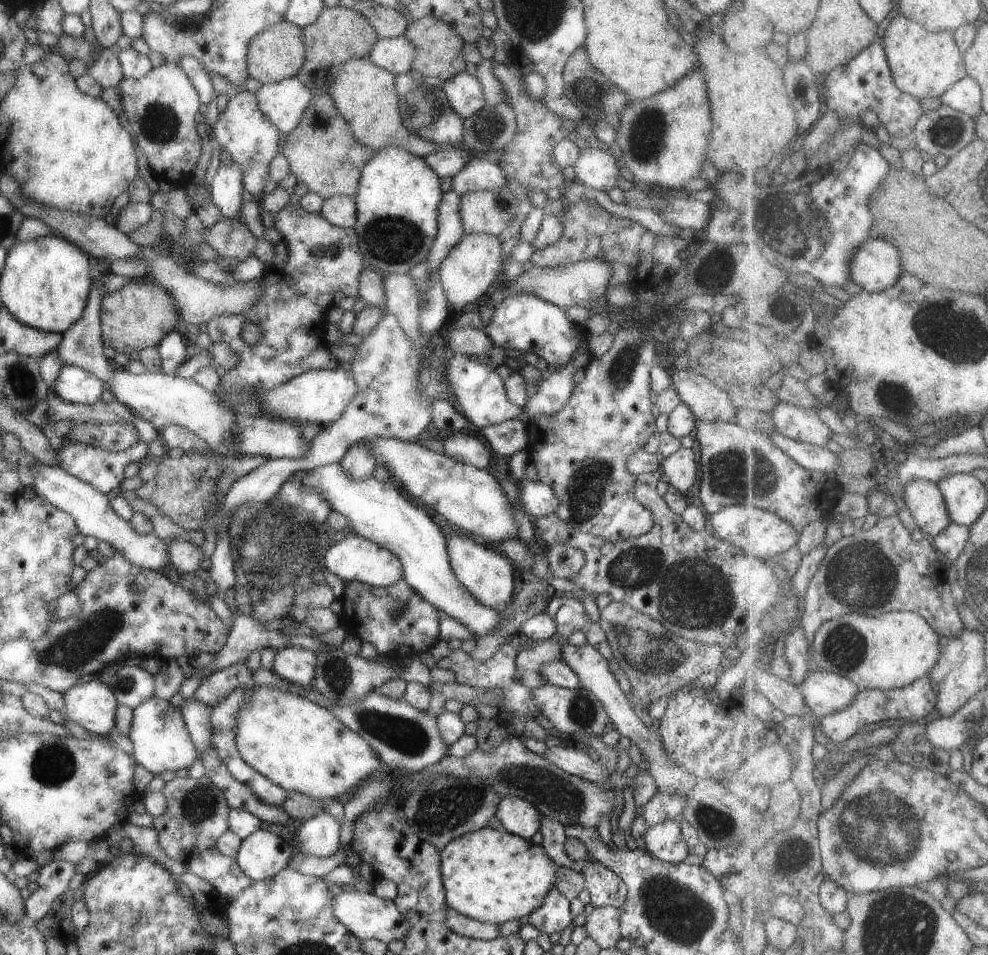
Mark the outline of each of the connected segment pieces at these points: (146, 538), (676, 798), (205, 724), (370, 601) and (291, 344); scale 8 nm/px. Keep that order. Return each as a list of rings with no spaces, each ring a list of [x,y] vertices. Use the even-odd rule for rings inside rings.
[[[35,459],[30,466],[30,470],[34,472],[35,494],[46,498],[52,506],[70,514],[76,520],[77,530],[84,536],[94,536],[94,538],[98,538],[99,542],[106,542],[108,546],[112,546],[115,552],[120,552],[130,564],[134,564],[138,568],[160,572],[168,578],[170,578],[169,569],[173,569],[176,573],[174,575],[182,578],[183,581],[187,581],[198,574],[197,571],[199,570],[196,570],[196,572],[178,570],[170,560],[166,543],[154,533],[140,534],[140,532],[136,532],[130,523],[126,522],[124,518],[120,518],[112,510],[108,496],[102,494],[98,488],[68,474],[60,465],[50,466],[48,464],[46,466],[46,464],[42,464]]]
[[[657,791],[648,801],[648,804],[644,804],[640,810],[645,823],[651,827],[668,819],[673,820],[682,814],[685,804],[686,796],[680,792]]]
[[[192,696],[182,700],[178,706],[180,714],[190,736],[193,738],[194,746],[199,754],[213,748],[212,746],[212,723],[210,722],[211,711],[202,702],[192,700]]]
[[[404,579],[386,588],[374,588],[359,582],[344,582],[342,600],[337,604],[343,626],[349,633],[375,646],[379,655],[390,660],[409,660],[428,651],[440,639],[439,610],[424,602]],[[402,606],[402,616],[392,617],[392,610]]]
[[[288,204],[284,206],[280,212],[273,215],[274,225],[273,227],[278,230],[278,244],[275,245],[275,262],[271,266],[265,266],[264,274],[260,280],[264,284],[264,296],[256,302],[256,306],[250,306],[250,310],[242,310],[242,314],[220,314],[216,318],[212,318],[208,323],[208,336],[210,336],[211,342],[224,343],[226,346],[230,346],[234,350],[234,354],[238,356],[238,364],[234,368],[227,370],[226,374],[221,377],[221,382],[224,386],[234,386],[234,384],[240,384],[240,386],[250,386],[256,390],[272,390],[280,384],[284,384],[292,378],[300,376],[302,373],[308,372],[314,369],[335,369],[340,366],[340,362],[330,353],[329,344],[324,339],[324,333],[326,332],[325,327],[330,322],[329,317],[333,317],[332,311],[335,308],[335,304],[332,304],[333,295],[337,292],[342,292],[346,297],[354,296],[358,298],[358,282],[360,282],[360,274],[366,267],[365,260],[362,258],[362,253],[358,250],[358,235],[353,228],[344,229],[330,224],[320,213],[309,213],[306,212],[299,204]],[[315,247],[319,248],[325,254],[316,255],[314,254]],[[246,322],[253,323],[261,328],[262,339],[253,345],[246,344],[242,338],[242,327]]]

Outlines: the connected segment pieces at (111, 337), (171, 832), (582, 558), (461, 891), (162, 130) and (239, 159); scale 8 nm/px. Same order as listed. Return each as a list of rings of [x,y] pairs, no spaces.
[[[151,279],[135,280],[103,296],[100,308],[100,332],[103,344],[115,352],[129,355],[148,347],[157,347],[172,330],[179,330],[182,321],[174,299]]]
[[[176,775],[161,792],[166,797],[166,812],[162,816],[153,817],[153,828],[156,829],[156,842],[168,858],[176,862],[188,862],[192,855],[214,847],[216,840],[229,830],[228,812],[231,806],[224,798],[224,792],[205,776],[193,779]]]
[[[557,544],[547,546],[545,554],[548,556],[548,571],[554,578],[564,578],[570,580],[578,576],[579,570],[587,562],[586,554],[582,550],[570,546],[569,544]]]
[[[489,827],[454,838],[444,850],[440,851],[440,856],[443,887],[449,908],[468,918],[495,925],[504,924],[508,920],[525,921],[531,912],[542,906],[550,888],[555,887],[560,870],[560,866],[548,858],[541,845]]]
[[[174,62],[153,68],[142,78],[126,78],[117,86],[122,111],[134,131],[137,148],[146,156],[150,168],[164,178],[168,174],[171,181],[193,174],[194,166],[200,158],[201,137],[196,129],[196,114],[200,110],[201,98],[186,73]]]
[[[247,90],[230,98],[226,110],[219,110],[218,118],[213,125],[213,138],[215,145],[220,145],[230,154],[234,164],[242,170],[242,184],[253,197],[260,198],[264,194],[264,186],[268,182],[269,164],[278,154],[280,131],[260,112],[256,95]]]

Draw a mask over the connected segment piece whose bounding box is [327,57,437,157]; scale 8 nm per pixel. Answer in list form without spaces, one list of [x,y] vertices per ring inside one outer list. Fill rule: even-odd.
[[[368,57],[350,59],[344,62],[327,93],[334,100],[334,106],[338,108],[340,116],[348,122],[354,138],[362,146],[369,146],[375,151],[386,147],[403,148],[414,156],[424,157],[437,147],[418,134],[410,132],[402,124],[395,76],[390,74],[390,71],[372,64]]]

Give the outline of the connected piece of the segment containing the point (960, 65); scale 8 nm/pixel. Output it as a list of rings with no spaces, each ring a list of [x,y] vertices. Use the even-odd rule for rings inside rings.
[[[902,12],[887,28],[884,45],[897,85],[918,98],[942,97],[952,86],[969,75],[966,55],[961,46],[958,46],[954,31],[930,32],[922,23],[914,22],[914,19]]]

